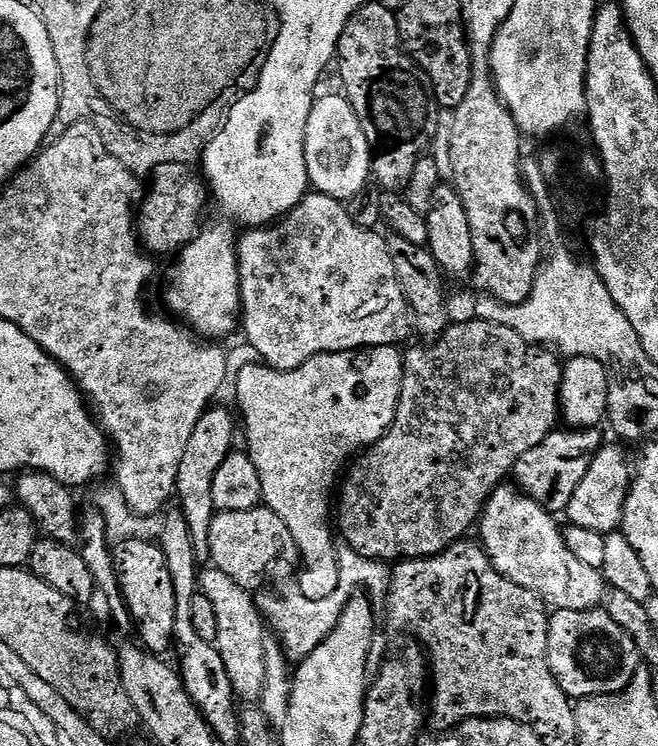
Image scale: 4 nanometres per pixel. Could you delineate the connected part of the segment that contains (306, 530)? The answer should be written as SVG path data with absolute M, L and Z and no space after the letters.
M389 346L387 348L362 348L355 352L327 352L321 356L310 358L305 364L298 366L298 370L290 370L289 372L279 372L277 368L269 368L263 362L255 363L246 365L236 376L236 404L240 407L241 413L239 412L239 415L242 417L243 429L245 426L248 430L246 451L248 457L254 462L254 466L258 466L258 476L262 478L263 503L265 504L272 500L271 506L267 508L274 514L278 514L278 518L282 518L282 522L286 522L286 530L290 530L290 534L294 534L294 542L300 552L303 569L304 567L306 568L307 582L302 583L300 586L303 594L306 596L316 596L320 592L323 592L323 597L328 598L337 593L339 576L338 536L334 531L334 493L337 491L338 481L341 479L342 469L345 465L357 454L378 443L390 430L390 426L394 422L404 382L404 352L396 346Z

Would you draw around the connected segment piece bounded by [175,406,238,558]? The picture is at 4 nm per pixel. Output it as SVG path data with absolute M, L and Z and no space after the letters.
M209 407L198 422L198 426L194 426L194 434L186 446L186 454L182 458L182 466L175 489L178 495L179 511L183 512L186 522L190 526L196 554L200 558L208 556L210 526L217 514L214 506L214 476L218 474L222 462L226 462L226 458L232 455L234 451L232 443L236 440L236 426L238 430L237 417L235 415L232 417L224 408L216 407Z

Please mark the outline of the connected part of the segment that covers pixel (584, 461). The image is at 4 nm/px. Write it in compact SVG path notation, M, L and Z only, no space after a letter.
M553 430L530 454L522 454L514 469L515 483L553 514L560 514L563 508L565 511L569 507L597 452L606 444L600 430L560 431Z

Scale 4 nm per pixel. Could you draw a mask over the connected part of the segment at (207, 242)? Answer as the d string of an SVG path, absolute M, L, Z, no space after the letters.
M207 228L179 249L176 277L168 288L168 308L173 317L183 321L197 336L220 342L235 328L237 331L241 319L238 236L228 228Z

